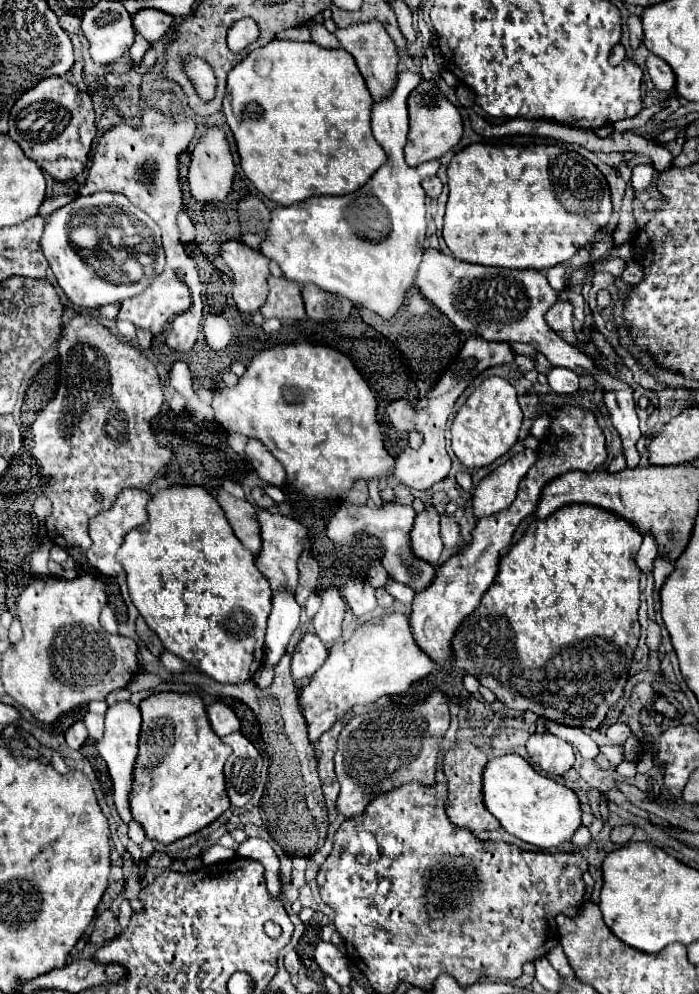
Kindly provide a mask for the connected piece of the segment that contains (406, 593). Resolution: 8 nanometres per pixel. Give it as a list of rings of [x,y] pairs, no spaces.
[[[388,579],[388,581],[384,583],[384,587],[380,587],[380,589],[384,589],[384,591],[390,593],[396,601],[402,601],[402,603],[410,603],[412,597],[414,597],[414,591],[412,591],[408,585],[398,583],[398,581],[392,581],[392,579]]]

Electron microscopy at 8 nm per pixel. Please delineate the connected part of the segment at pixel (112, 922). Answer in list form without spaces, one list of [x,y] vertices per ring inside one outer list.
[[[106,909],[102,915],[98,915],[90,941],[94,945],[104,945],[104,943],[112,941],[116,937],[116,925],[118,925],[118,917],[114,915],[112,909]]]

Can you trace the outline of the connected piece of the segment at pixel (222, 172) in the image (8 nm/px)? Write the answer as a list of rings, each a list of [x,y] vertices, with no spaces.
[[[214,127],[198,139],[196,147],[190,153],[190,165],[188,165],[190,193],[200,203],[224,201],[232,189],[232,179],[234,179],[234,161],[230,155],[230,147],[226,143],[226,135],[222,129]]]

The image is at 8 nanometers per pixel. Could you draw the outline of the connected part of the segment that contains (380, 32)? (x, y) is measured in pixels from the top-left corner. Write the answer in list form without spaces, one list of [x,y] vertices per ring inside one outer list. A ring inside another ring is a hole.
[[[368,21],[368,23],[350,25],[350,27],[338,29],[336,37],[338,37],[342,49],[346,49],[354,57],[362,77],[366,79],[366,85],[368,85],[374,101],[384,101],[386,97],[390,97],[394,91],[394,85],[398,81],[398,49],[394,45],[394,41],[390,39],[390,35],[386,33],[386,29],[382,27],[382,23]]]

